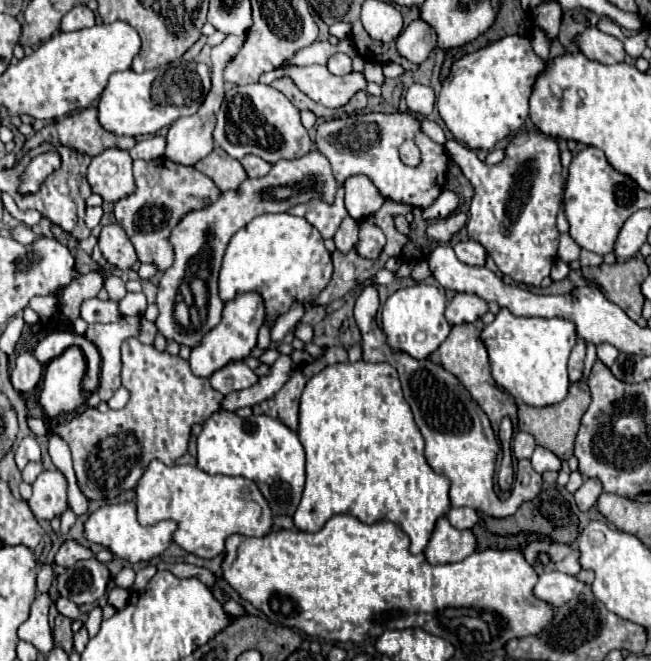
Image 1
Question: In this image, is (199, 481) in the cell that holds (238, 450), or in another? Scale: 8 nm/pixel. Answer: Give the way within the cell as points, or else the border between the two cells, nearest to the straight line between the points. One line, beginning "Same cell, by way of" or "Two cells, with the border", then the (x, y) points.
Two cells, with the border (195, 463), (206, 474), (241, 476), (254, 481), (266, 497), (266, 500), (271, 504), (275, 517)

